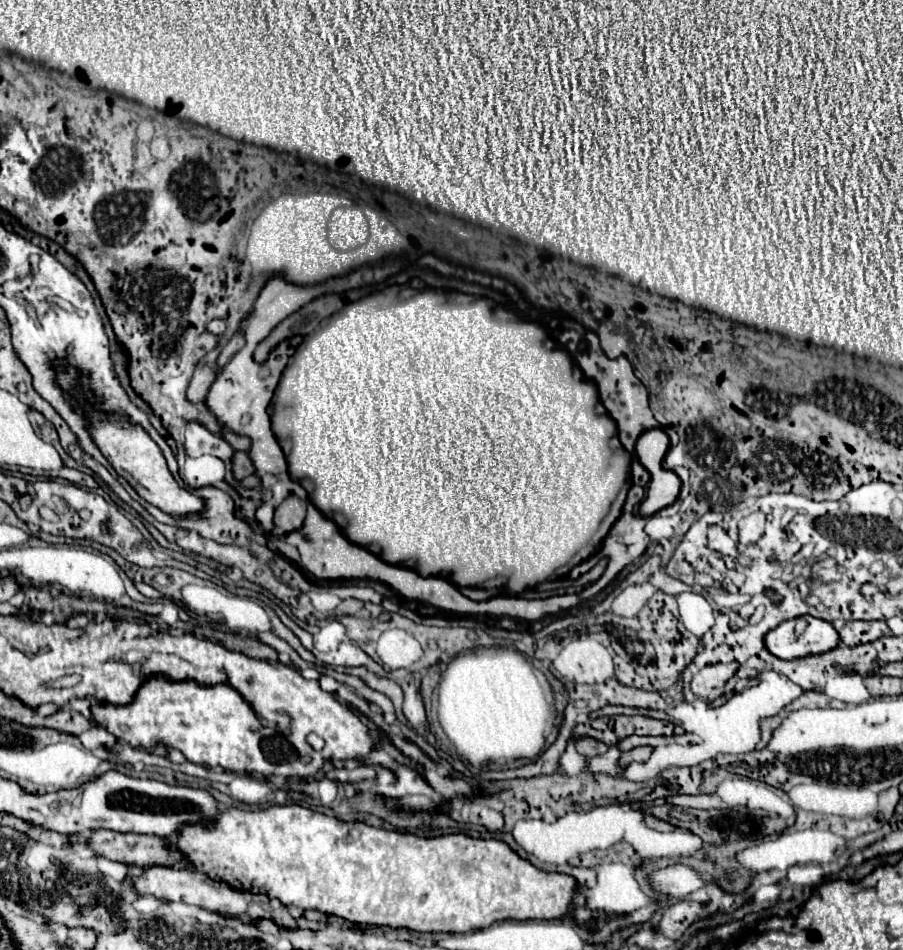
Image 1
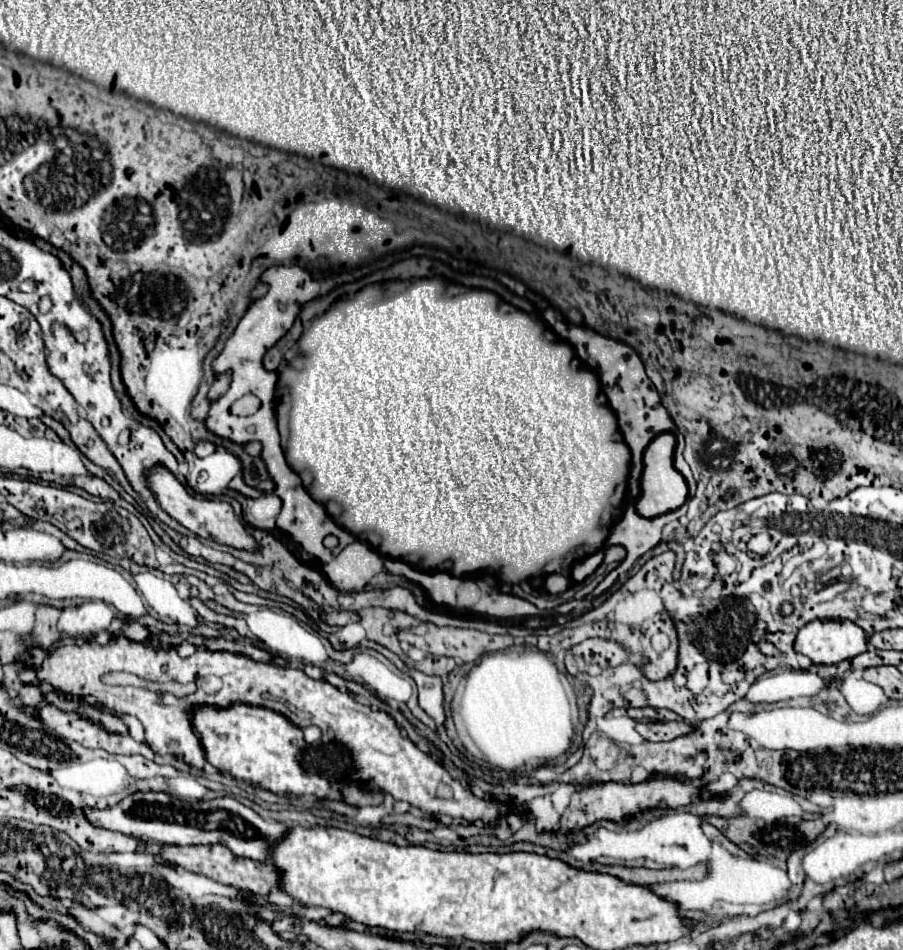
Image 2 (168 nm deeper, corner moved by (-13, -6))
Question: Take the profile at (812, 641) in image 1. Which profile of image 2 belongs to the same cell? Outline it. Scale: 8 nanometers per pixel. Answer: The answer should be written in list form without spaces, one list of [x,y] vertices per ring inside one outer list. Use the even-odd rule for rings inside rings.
[[[815,619],[799,631],[795,651],[807,655],[813,663],[833,665],[865,653],[867,637],[865,631],[853,621]]]

